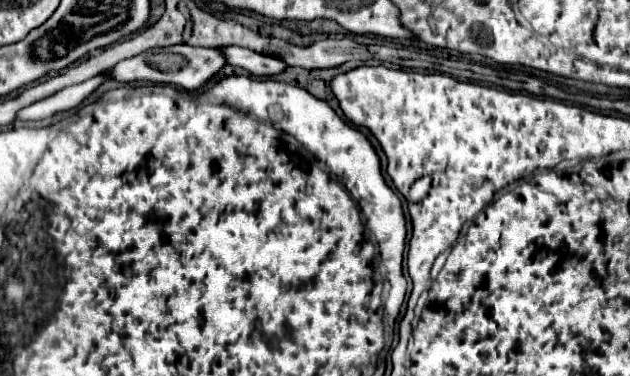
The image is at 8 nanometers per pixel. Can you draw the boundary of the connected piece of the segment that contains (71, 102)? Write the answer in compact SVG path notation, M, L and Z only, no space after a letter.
M96 76L96 78L90 78L88 82L82 82L82 84L76 84L76 86L68 86L28 108L22 108L18 114L16 114L16 120L20 122L26 122L26 120L44 120L44 118L50 118L58 112L66 112L70 108L76 108L78 104L82 104L104 80L104 76Z

